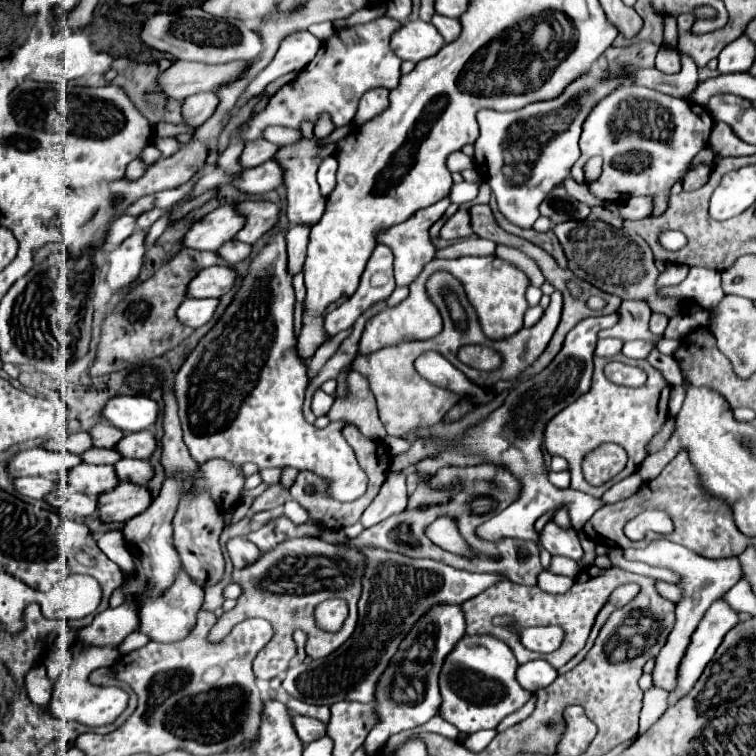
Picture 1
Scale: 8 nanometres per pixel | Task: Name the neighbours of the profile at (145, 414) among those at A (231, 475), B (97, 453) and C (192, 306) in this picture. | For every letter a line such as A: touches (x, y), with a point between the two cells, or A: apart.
A: apart
B: apart
C: apart

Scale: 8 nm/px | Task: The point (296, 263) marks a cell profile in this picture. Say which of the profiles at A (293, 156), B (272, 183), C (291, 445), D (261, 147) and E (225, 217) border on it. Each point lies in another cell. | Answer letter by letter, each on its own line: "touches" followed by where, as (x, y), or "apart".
A: touches (301, 224)
B: apart
C: touches (286, 255)
D: apart
E: apart

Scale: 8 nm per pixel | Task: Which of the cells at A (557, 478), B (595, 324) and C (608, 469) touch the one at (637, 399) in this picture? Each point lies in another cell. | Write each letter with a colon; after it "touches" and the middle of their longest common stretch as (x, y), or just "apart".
A: touches (570, 478)
B: touches (571, 402)
C: touches (613, 476)

